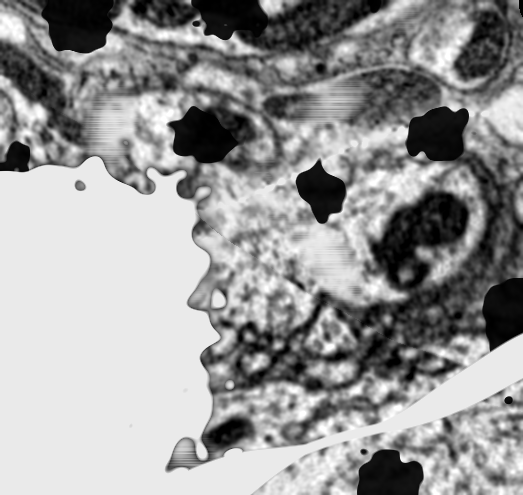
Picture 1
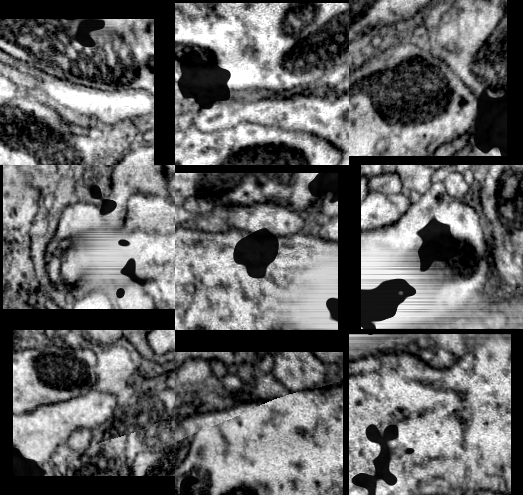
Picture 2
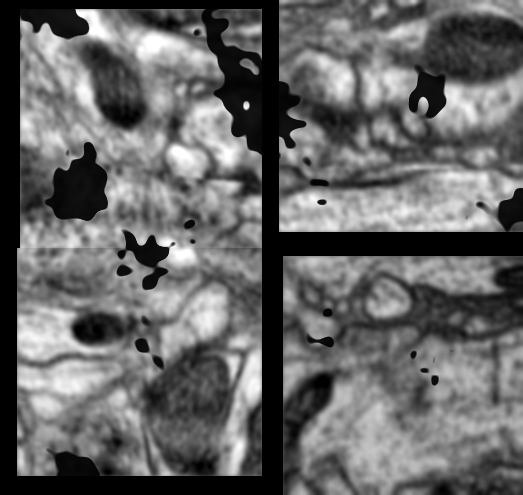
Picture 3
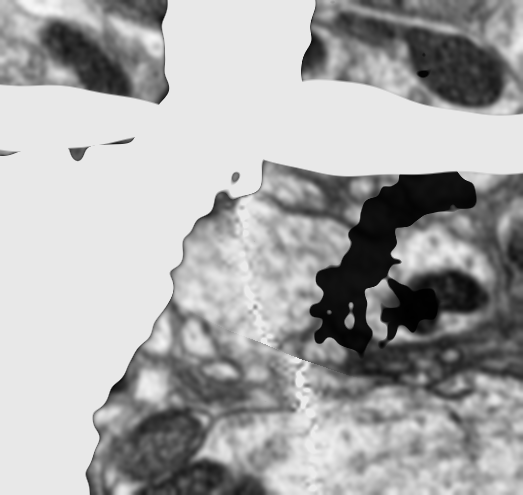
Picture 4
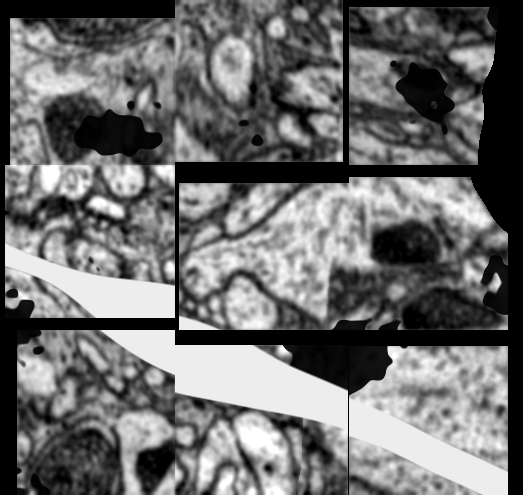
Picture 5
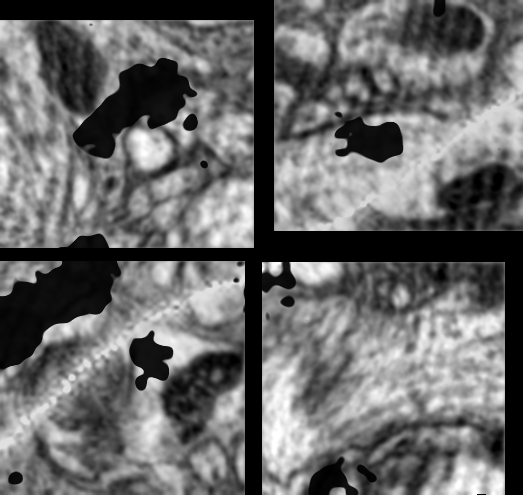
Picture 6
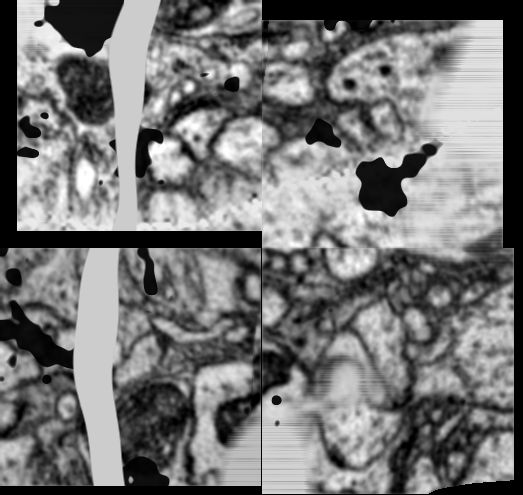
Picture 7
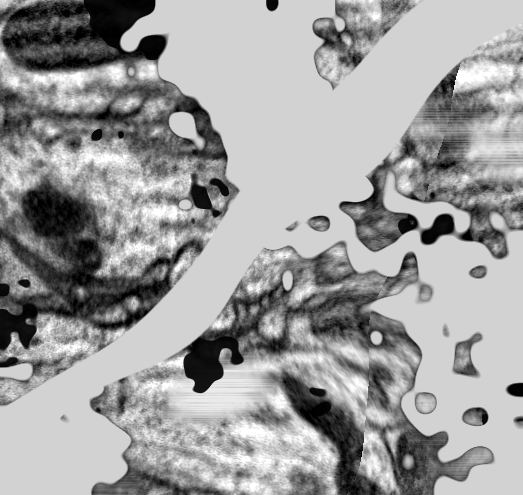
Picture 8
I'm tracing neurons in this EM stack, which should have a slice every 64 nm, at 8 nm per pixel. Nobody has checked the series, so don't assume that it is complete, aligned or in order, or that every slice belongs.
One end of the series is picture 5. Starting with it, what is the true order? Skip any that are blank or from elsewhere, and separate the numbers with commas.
5, 7, 6, 3, 8, 1, 4, 2

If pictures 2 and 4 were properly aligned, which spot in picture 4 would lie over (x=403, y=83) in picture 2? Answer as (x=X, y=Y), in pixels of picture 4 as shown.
(x=449, y=59)

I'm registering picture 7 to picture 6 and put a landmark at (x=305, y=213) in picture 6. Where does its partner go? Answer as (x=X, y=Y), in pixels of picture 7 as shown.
(x=326, y=246)

